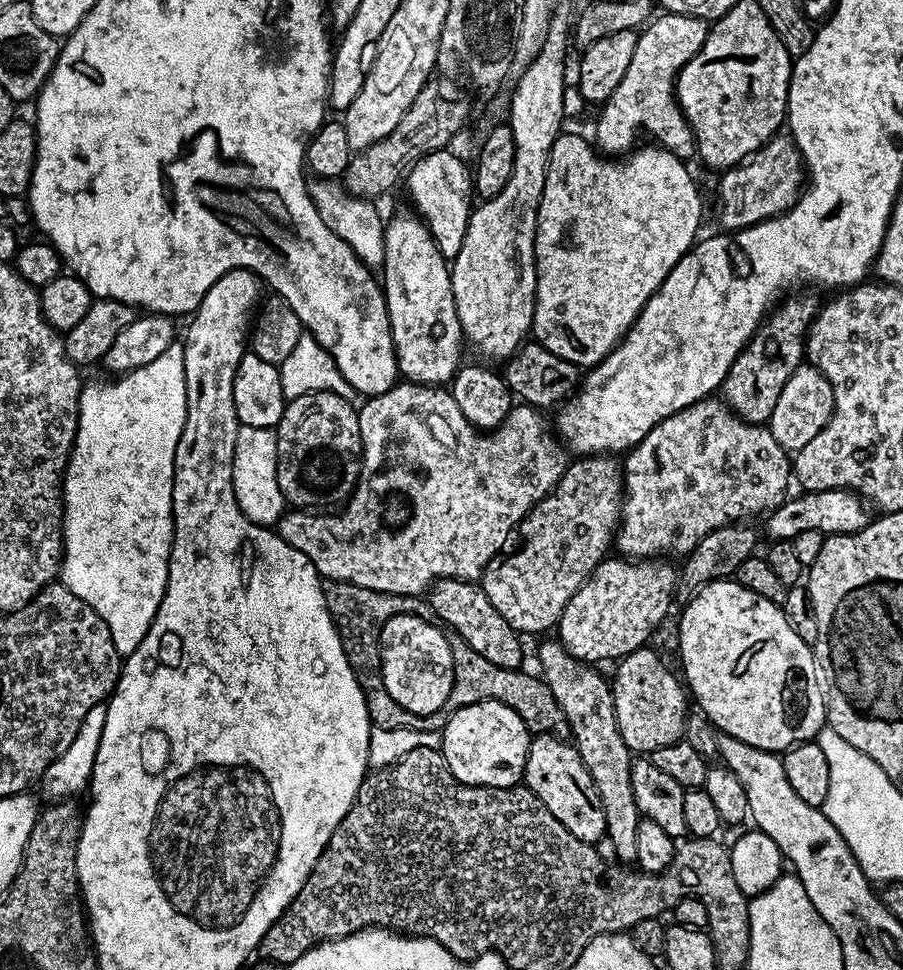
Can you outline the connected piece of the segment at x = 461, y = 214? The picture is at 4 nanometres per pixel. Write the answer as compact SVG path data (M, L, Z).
M441 150L421 156L406 173L408 192L416 203L415 211L432 232L434 242L445 260L451 262L462 250L466 226L474 207L474 189L469 165L464 165L452 150Z

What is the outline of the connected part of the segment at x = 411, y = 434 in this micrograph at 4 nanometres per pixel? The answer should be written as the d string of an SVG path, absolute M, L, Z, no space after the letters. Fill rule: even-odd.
M397 382L390 390L377 396L369 396L363 403L364 405L359 405L358 408L362 442L360 480L346 503L335 514L321 514L316 510L288 510L278 521L280 537L290 546L294 546L294 550L302 550L302 554L308 556L308 560L316 567L321 577L329 580L345 580L360 588L389 592L395 596L420 596L427 593L436 581L446 578L479 581L483 577L484 567L500 553L502 545L515 532L516 526L532 511L533 506L551 494L552 488L560 481L560 475L570 463L565 449L550 431L549 421L547 424L540 417L543 415L530 404L517 403L508 411L506 418L497 428L483 432L470 422L466 422L462 410L458 410L458 402L454 402L451 391L444 386Z

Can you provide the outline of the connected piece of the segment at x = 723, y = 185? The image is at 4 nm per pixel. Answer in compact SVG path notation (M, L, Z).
M777 134L767 140L757 152L751 152L743 162L727 169L721 176L724 176L720 180L720 224L724 227L721 229L739 230L784 215L799 200L800 193L805 187L806 165L791 135Z

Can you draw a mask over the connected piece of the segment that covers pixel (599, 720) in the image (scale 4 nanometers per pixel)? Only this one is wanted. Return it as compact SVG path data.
M556 638L546 641L541 646L540 668L544 683L552 691L558 706L564 712L567 727L572 727L570 740L576 749L576 755L586 766L598 790L598 798L604 811L607 843L612 843L612 852L621 865L635 865L638 854L638 826L642 817L634 802L634 792L630 786L630 770L634 756L629 752L626 742L622 742L622 734L618 730L612 697L613 685L609 681L607 684L592 669L595 667L589 666L585 661L576 660Z

